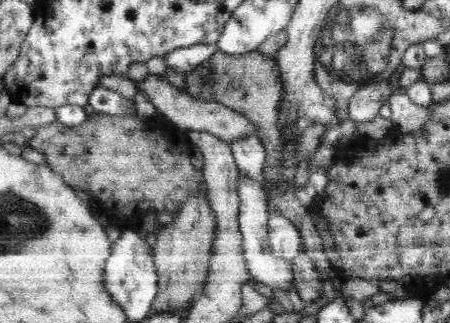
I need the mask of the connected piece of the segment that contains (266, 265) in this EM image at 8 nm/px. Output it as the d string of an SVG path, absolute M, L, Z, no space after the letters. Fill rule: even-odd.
M240 174L240 183L238 188L239 200L239 227L242 233L242 246L245 262L249 273L258 283L262 283L273 289L291 289L293 283L293 266L292 261L283 261L274 257L270 251L268 240L268 221L270 216L268 195L265 191L264 183L245 178Z

